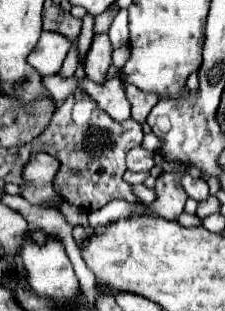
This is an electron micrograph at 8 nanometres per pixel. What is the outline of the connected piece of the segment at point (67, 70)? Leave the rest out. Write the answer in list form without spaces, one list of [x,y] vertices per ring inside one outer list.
[[[76,38],[76,40],[72,42],[72,50],[68,52],[68,56],[66,56],[66,60],[64,60],[64,66],[62,66],[62,70],[60,70],[60,76],[72,76],[72,74],[76,72],[78,64],[80,64],[80,60],[78,60],[78,38]]]

